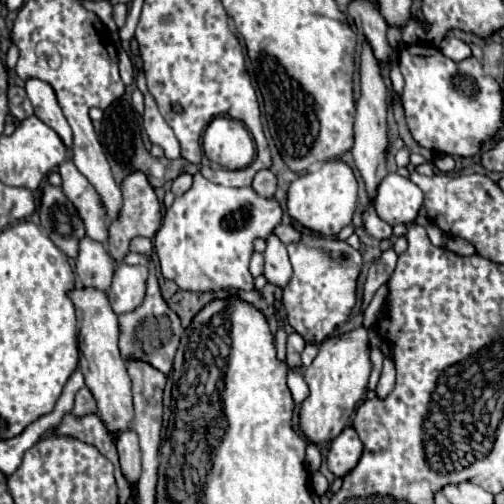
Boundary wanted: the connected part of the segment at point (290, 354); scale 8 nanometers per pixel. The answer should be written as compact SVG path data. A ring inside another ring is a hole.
M297 332L289 334L289 338L287 338L287 366L289 366L289 370L295 370L301 366L301 352L303 352L305 344L307 342Z

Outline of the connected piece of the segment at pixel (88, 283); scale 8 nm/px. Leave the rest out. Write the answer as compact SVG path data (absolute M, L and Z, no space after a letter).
M83 238L79 244L79 256L75 262L75 272L85 288L97 288L107 292L111 278L115 274L115 260L107 254L101 242Z

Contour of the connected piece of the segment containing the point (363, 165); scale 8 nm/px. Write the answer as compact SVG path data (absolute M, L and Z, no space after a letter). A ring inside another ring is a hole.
M363 42L361 50L361 98L357 102L357 116L355 116L355 144L353 144L353 158L355 164L367 184L367 192L373 198L377 192L379 182L387 176L385 166L385 148L387 148L387 88L381 76L379 62L369 46Z

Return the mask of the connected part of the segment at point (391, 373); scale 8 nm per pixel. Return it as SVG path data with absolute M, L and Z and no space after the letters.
M385 358L383 372L381 372L381 378L379 378L375 392L379 398L387 398L387 394L393 390L393 386L395 386L395 364L389 358Z

